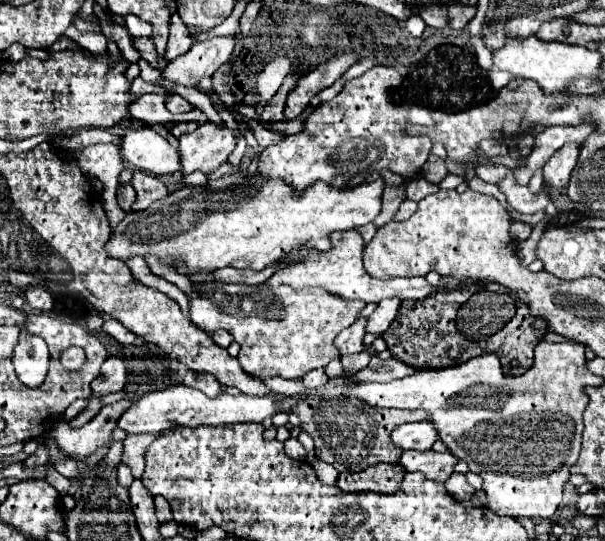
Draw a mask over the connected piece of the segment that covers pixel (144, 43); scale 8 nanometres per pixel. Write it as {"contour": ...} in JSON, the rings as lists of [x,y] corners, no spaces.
{"contour":[[[133,38],[133,46],[138,50],[141,57],[145,58],[154,68],[162,70],[167,65],[168,61],[158,56],[151,38]]]}

